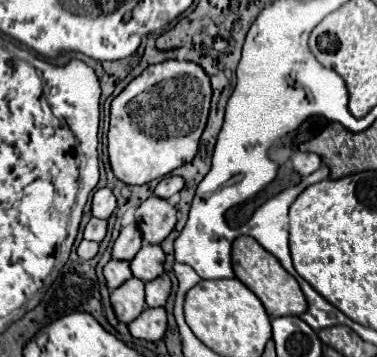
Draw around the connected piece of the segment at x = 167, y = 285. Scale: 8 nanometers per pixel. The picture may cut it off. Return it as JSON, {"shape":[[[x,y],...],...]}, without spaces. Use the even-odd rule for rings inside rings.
{"shape":[[[166,273],[152,279],[152,283],[146,283],[146,303],[148,303],[148,307],[166,305],[170,291],[172,291],[172,281]]]}

